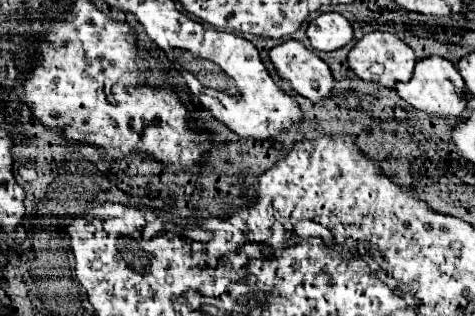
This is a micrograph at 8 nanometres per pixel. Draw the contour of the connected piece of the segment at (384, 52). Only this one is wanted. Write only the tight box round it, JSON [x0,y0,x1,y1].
[347,32,417,88]

